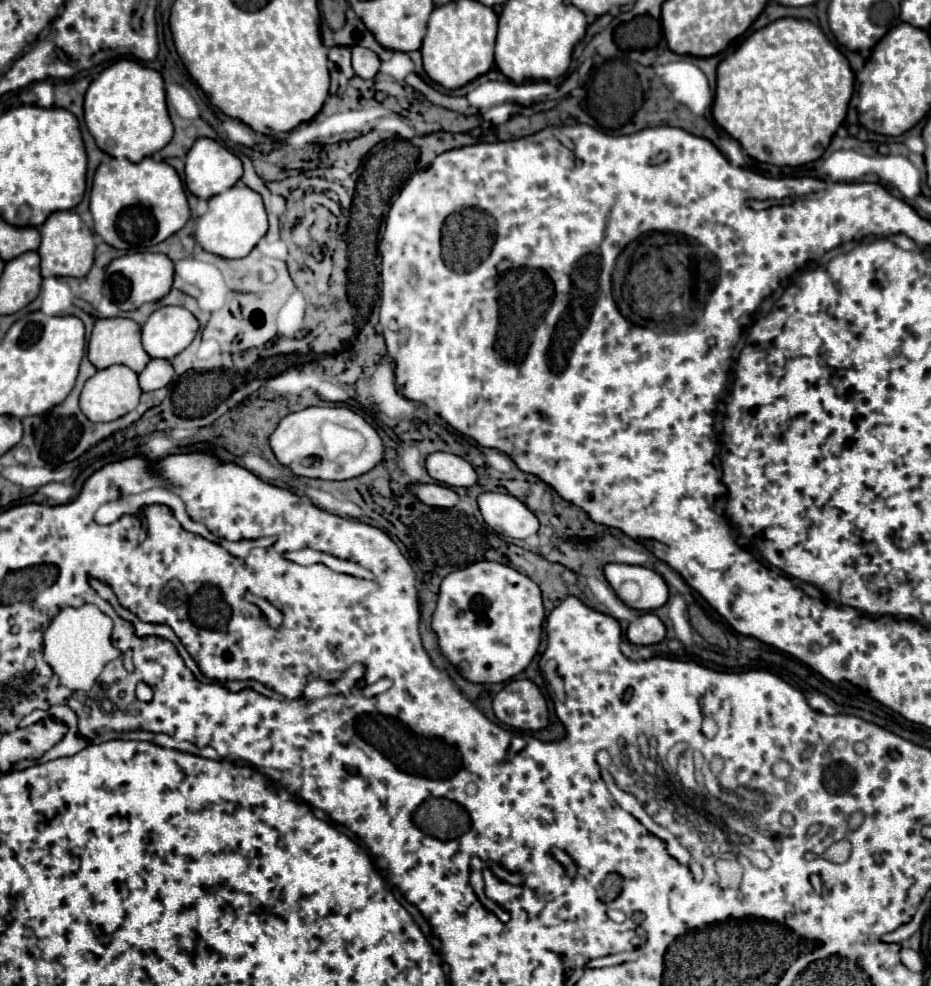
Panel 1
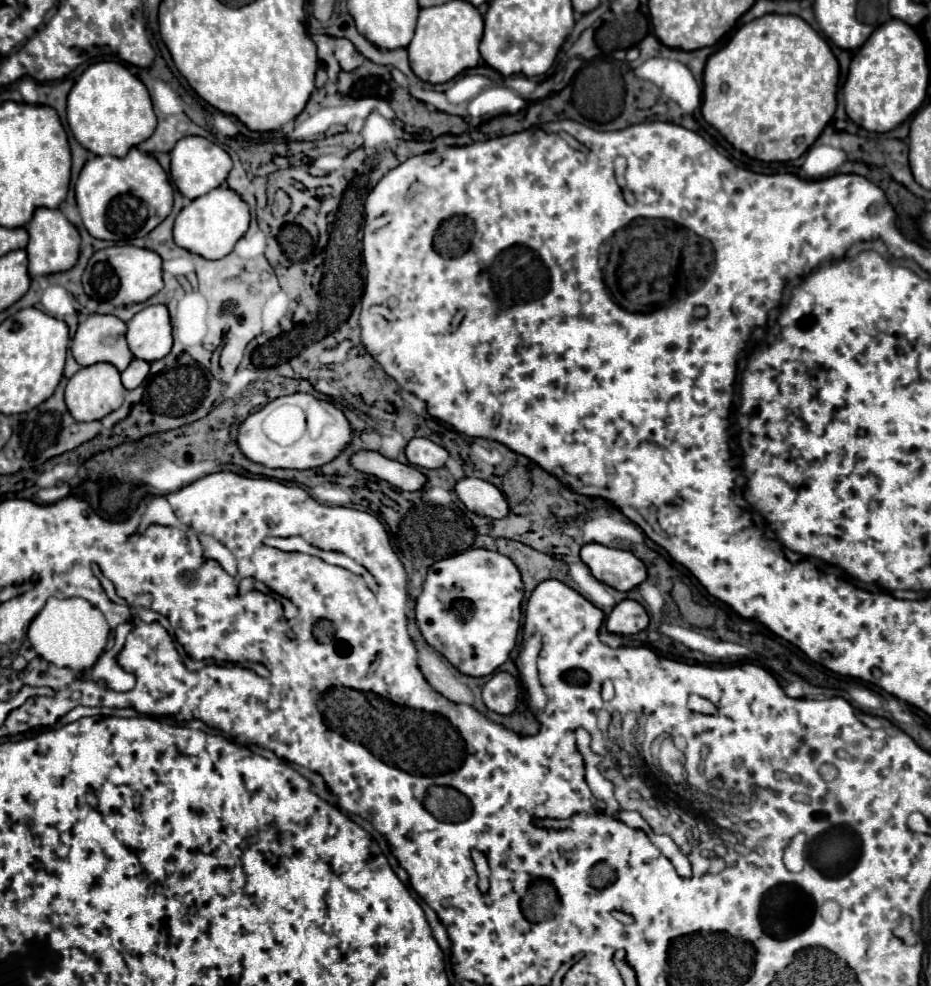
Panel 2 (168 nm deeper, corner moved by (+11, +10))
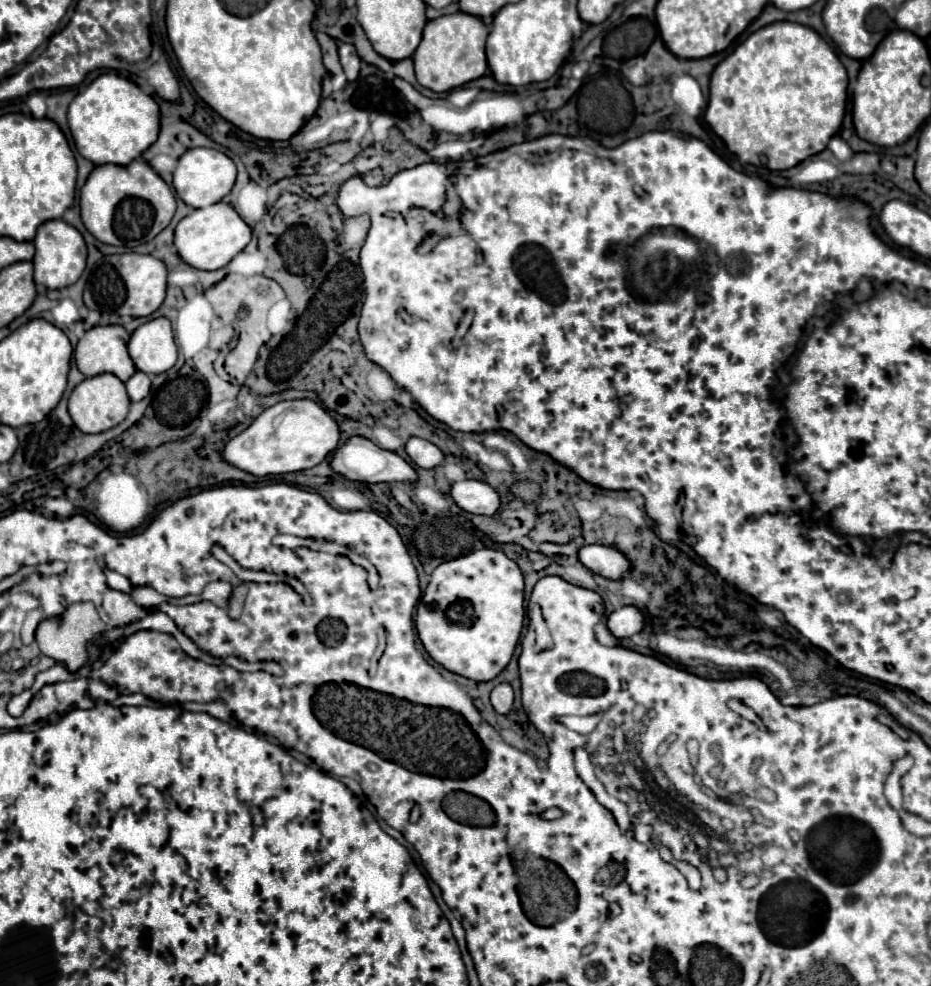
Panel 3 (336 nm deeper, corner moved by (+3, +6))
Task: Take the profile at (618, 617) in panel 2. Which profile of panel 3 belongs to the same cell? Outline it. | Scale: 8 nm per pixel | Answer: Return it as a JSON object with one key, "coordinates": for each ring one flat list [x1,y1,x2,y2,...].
{"coordinates":[[621,607,607,617,607,627,619,639,631,637,643,629,643,615,637,607]]}

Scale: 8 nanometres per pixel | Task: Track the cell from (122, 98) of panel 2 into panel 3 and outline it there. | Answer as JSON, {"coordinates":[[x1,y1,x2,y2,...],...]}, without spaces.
{"coordinates":[[103,73,69,105,69,127,77,151,93,165,127,165,143,155,159,135,159,105,135,83,117,73]]}

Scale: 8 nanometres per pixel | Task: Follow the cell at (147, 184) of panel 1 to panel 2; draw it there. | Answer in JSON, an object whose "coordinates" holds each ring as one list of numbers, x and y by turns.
{"coordinates":[[133,147,125,157,91,155,75,183,77,209,87,231,97,239,131,241,151,233,173,209,173,187,159,161]]}

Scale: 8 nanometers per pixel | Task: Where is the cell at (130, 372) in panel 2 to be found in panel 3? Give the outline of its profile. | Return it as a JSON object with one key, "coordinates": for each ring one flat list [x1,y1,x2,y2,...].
{"coordinates":[[137,371,129,381,125,381,125,387,131,401,141,401,151,393,151,379,149,375]]}

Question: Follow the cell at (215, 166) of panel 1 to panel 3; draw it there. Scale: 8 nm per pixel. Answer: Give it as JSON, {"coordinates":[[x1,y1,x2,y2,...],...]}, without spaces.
{"coordinates":[[199,147,199,149,189,149,179,157,177,169,173,173,173,187,179,199,183,199,183,203,187,203,189,207,201,209,201,207,219,203,223,197,227,197,235,183,235,177,237,177,237,169,225,153]]}

